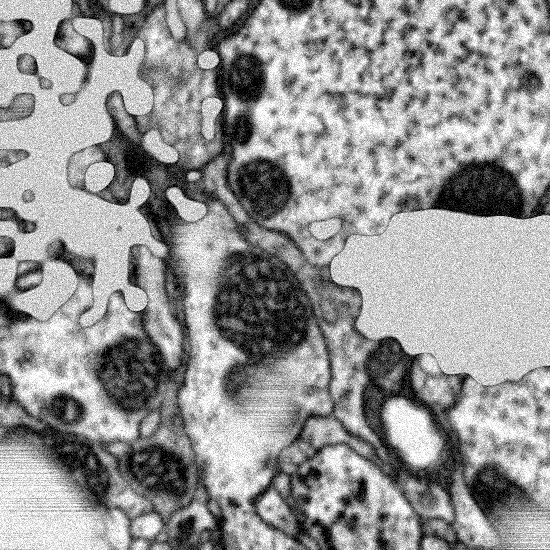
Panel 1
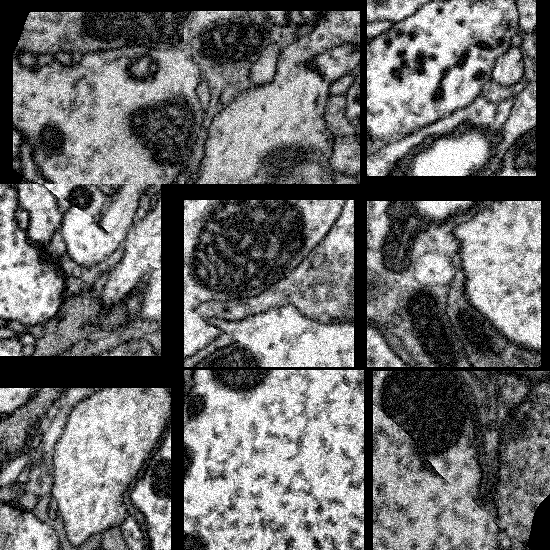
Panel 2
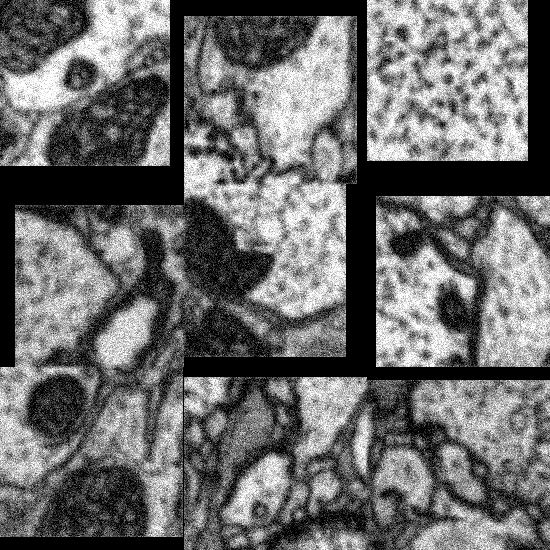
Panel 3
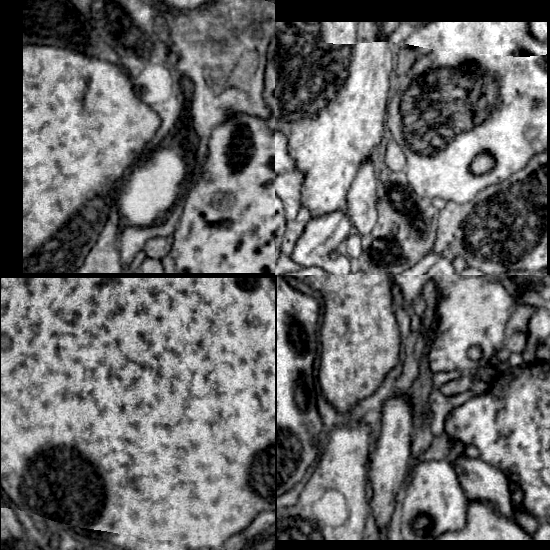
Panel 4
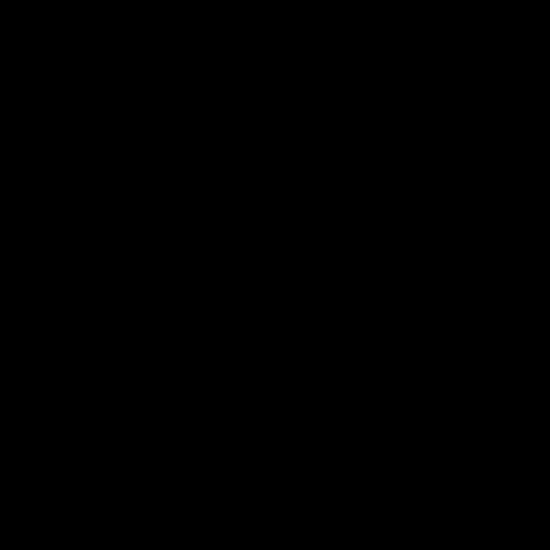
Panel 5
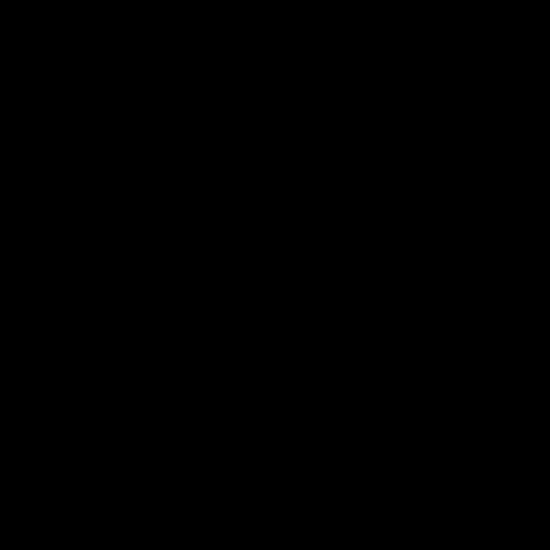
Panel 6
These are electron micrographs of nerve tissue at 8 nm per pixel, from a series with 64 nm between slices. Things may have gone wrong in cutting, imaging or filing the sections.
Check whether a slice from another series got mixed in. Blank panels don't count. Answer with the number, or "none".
none

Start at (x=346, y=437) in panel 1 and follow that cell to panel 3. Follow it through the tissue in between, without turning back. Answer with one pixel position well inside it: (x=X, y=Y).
(x=223, y=111)

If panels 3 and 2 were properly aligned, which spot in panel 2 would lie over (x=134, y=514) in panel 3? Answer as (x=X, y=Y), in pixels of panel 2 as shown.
(x=207, y=236)

